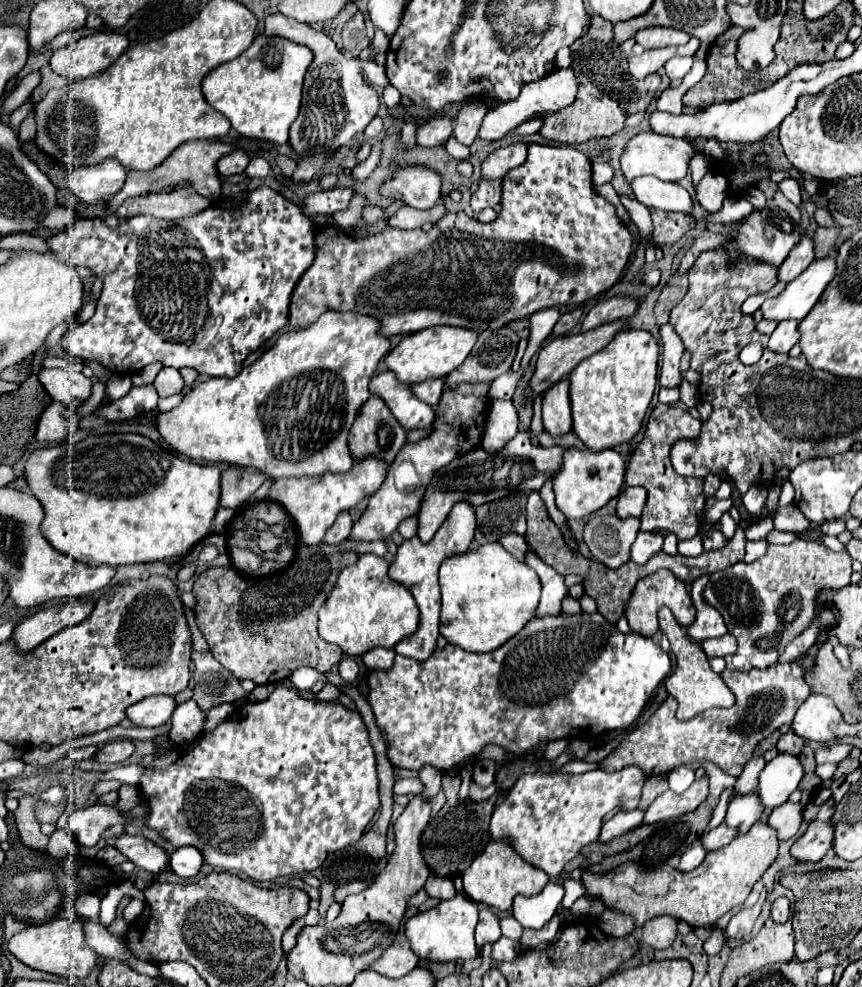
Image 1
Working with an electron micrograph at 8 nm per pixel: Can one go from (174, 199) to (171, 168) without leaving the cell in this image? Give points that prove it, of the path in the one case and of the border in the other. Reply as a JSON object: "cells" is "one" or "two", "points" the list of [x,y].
{"cells":"two","points":[[120,206],[124,204],[127,198],[174,190],[182,187],[182,185],[191,185],[195,192],[198,192],[201,196],[206,196],[212,201]]}

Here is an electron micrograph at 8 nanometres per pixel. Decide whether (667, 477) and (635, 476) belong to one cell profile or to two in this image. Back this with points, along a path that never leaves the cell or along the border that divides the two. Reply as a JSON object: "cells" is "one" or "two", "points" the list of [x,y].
{"cells":"one","points":[[651,481]]}

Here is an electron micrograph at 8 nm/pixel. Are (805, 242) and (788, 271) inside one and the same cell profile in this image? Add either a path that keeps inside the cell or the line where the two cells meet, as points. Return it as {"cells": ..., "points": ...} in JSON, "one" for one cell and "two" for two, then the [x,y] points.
{"cells":"one","points":[[794,257]]}

